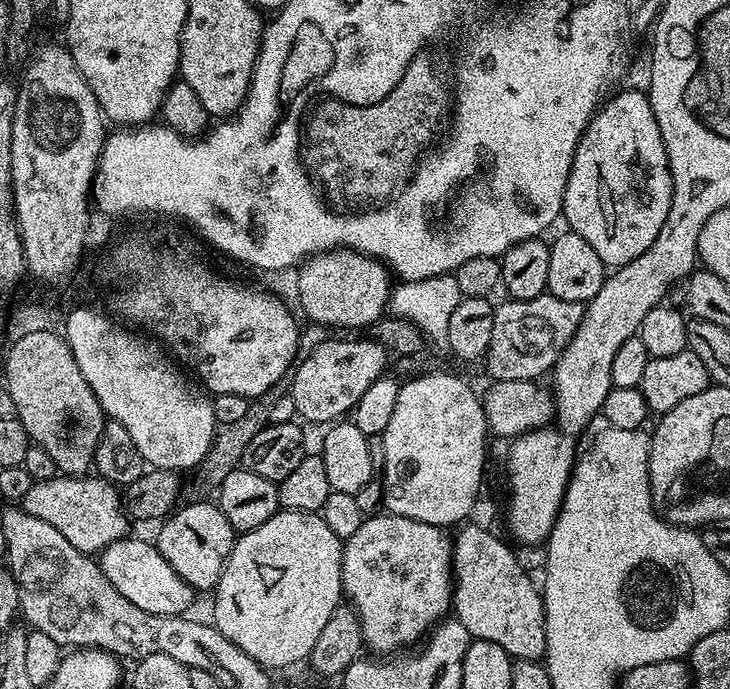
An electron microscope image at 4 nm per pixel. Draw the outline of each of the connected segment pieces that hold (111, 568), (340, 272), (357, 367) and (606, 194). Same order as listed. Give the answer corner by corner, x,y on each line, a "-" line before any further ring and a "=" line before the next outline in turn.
125,538
115,540
104,551
99,553
98,563
102,574
110,578
110,586
122,594
122,598
130,598
134,606
139,606
150,614
170,614
182,616
189,611
192,604
194,589
162,558
160,549
155,543
144,540
=
343,247
303,261
296,274
296,292
300,295
305,314
309,316
307,319
332,330
336,327
367,329
369,324
385,315
388,297
394,287
387,264
=
371,338
363,339
323,340
309,356
303,357
295,365
291,373
291,396
296,415
301,421
309,420
312,424
328,426
347,417
355,408
358,398
366,394
366,389
378,377
385,375
384,363
390,360
389,353
385,352
380,344
375,344
=
643,91
619,92
603,103
578,142
562,213
563,223
586,238
612,270
638,258
658,238
672,201
666,146
648,97

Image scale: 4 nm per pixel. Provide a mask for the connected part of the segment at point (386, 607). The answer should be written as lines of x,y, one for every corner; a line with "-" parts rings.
377,514
364,519
362,526
350,534
350,538
343,541
344,553
342,554
342,586
343,595
347,603
352,605
356,616
362,626
362,638
364,639
367,651
372,654
395,654
409,646
416,646
421,643
431,633
432,629
449,615
450,609
454,604
454,577
452,574
452,540
449,533
443,528
418,522
414,518
402,518
391,514

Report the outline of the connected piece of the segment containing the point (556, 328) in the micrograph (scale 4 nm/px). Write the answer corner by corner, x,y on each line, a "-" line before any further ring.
545,294
529,300
505,299
505,304
497,307
493,314
493,333
486,355
489,377
493,381
504,379
522,379
539,381
540,375
551,373
558,358
566,350
566,346
574,338
578,326
584,321
584,304
566,302
562,298

